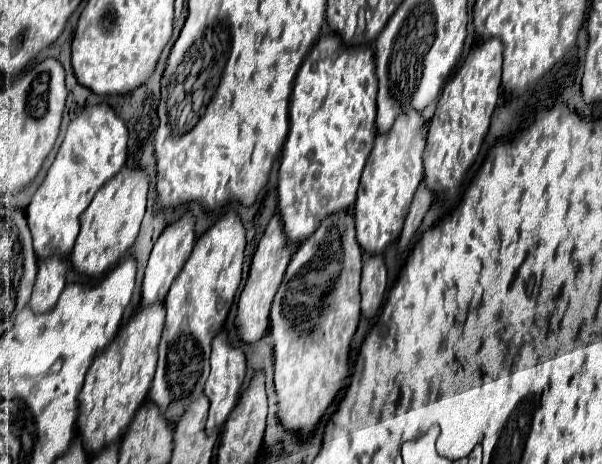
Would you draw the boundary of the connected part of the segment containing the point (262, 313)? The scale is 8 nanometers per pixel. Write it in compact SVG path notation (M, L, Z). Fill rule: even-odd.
M279 213L273 215L273 219L269 221L257 251L253 255L253 263L251 263L251 271L247 277L247 283L241 291L239 303L237 303L237 317L235 317L235 325L237 325L237 333L245 343L257 343L269 329L269 309L273 303L273 297L283 281L287 263L291 259L291 249L287 245L287 237L283 233L283 225L281 225L281 217Z

